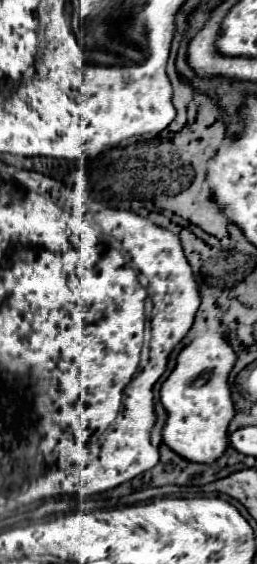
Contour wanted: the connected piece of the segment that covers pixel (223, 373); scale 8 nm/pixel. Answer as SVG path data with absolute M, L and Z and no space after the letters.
M219 331L199 335L177 357L177 367L161 385L161 403L167 409L163 441L181 457L195 463L211 463L223 455L229 439L227 425L233 417L233 401L227 375L235 363L235 351Z

